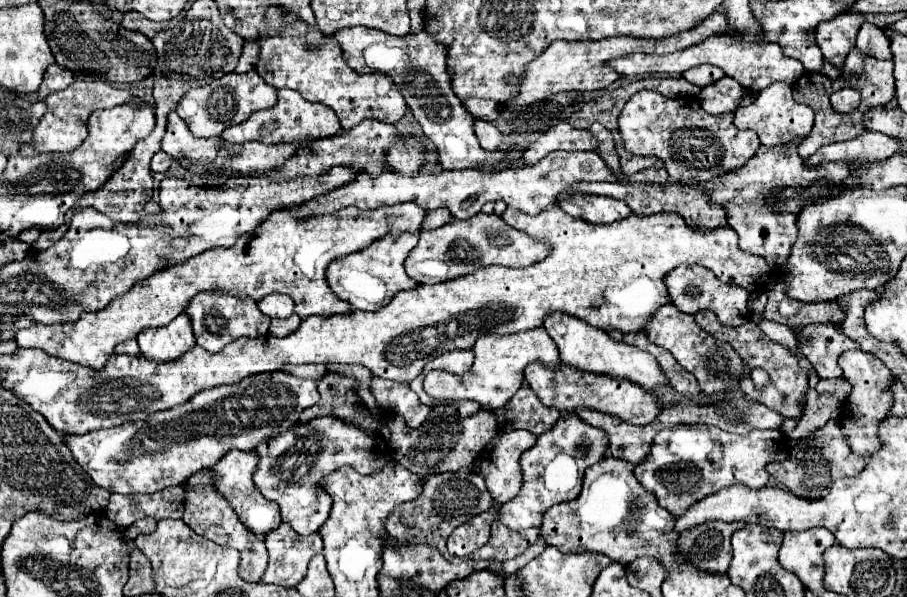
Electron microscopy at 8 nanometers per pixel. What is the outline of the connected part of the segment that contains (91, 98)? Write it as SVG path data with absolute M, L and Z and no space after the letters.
M76 81L64 91L50 93L46 97L48 111L44 113L44 119L36 125L32 133L32 147L40 153L50 153L50 151L74 151L84 139L86 139L86 121L92 111L96 109L106 109L106 107L116 107L122 103L132 101L130 91L114 89L104 81Z

